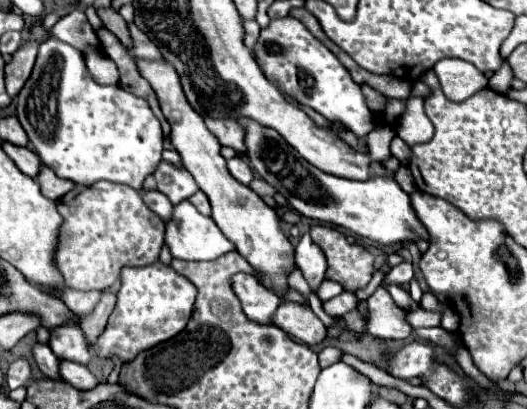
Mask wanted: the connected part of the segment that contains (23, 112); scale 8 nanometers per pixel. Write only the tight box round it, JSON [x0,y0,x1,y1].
[17,35,163,189]

